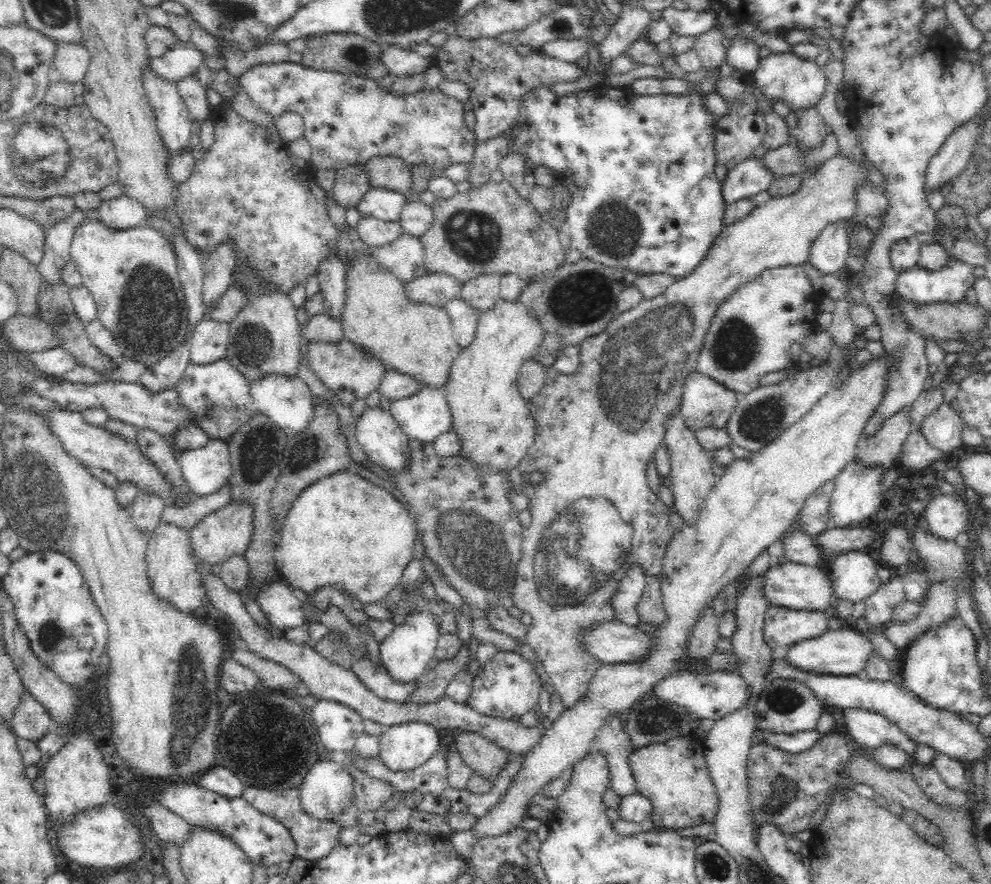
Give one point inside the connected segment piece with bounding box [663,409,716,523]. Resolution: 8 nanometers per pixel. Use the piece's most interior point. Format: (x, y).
(691, 475)

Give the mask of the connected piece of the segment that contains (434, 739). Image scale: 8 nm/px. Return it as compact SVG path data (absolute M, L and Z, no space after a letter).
M404 722L387 727L378 736L379 759L392 772L424 764L442 744L444 732L424 722Z

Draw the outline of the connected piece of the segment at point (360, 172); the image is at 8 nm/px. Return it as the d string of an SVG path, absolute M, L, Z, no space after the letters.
M353 165L336 171L334 188L330 193L342 208L348 210L355 207L362 195L371 188L364 166Z

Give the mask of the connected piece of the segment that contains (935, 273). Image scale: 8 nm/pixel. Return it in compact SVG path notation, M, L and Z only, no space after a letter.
M950 257L940 270L928 270L920 266L914 266L914 268L898 272L895 286L896 292L903 300L909 301L915 304L915 306L960 302L960 300L965 300L966 292L974 284L975 277L973 270L974 267L971 264L958 261L954 257Z

